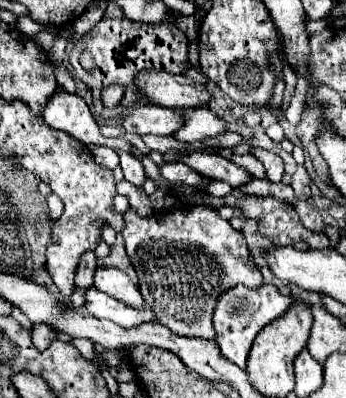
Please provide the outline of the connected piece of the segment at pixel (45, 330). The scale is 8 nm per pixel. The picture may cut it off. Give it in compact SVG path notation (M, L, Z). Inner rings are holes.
M35 325L33 327L33 343L37 349L47 349L49 343L55 339L57 331L47 327L47 325Z

